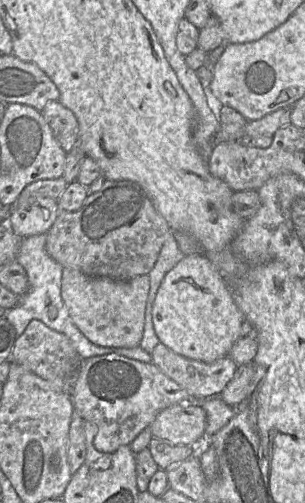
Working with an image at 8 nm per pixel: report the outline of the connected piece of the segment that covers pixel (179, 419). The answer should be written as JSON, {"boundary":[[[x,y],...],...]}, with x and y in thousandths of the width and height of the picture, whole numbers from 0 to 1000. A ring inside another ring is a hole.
{"boundary":[[[649,797],[623,801],[587,801],[564,805],[525,817],[502,839],[489,845],[495,863],[508,871],[531,873],[570,885],[613,885],[636,889],[669,885],[672,851],[679,843],[679,827],[669,813],[652,805]]]}

